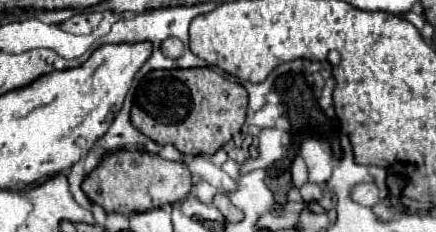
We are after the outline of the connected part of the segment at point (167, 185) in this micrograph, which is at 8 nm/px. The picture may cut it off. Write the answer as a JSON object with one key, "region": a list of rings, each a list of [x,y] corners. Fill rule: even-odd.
{"region":[[[117,150],[103,156],[99,166],[87,174],[83,182],[83,192],[91,202],[99,204],[105,212],[133,214],[145,212],[155,206],[173,204],[185,198],[191,190],[191,174],[183,162],[171,162],[157,154],[139,152],[139,150]]]}

